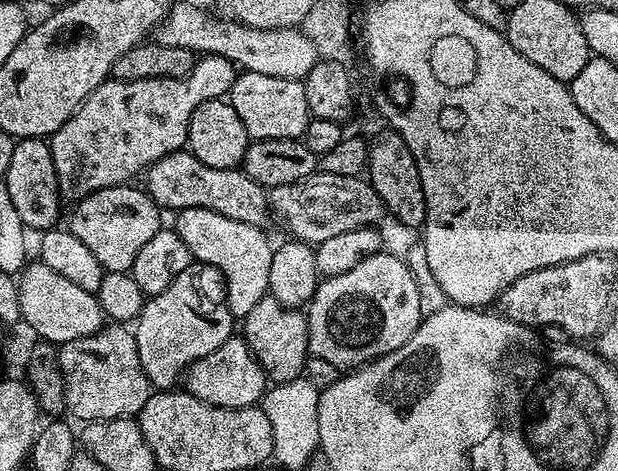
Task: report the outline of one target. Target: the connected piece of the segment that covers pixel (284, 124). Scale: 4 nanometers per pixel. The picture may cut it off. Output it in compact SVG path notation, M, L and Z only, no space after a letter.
M242 71L229 89L228 101L236 109L240 121L244 121L244 129L251 140L297 139L310 124L308 101L304 101L304 85L296 79Z

